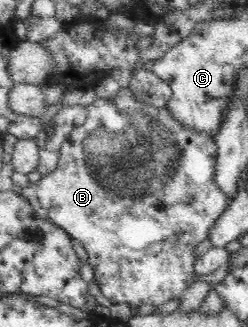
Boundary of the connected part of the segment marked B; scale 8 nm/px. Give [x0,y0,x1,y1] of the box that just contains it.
[21,86,230,310]

